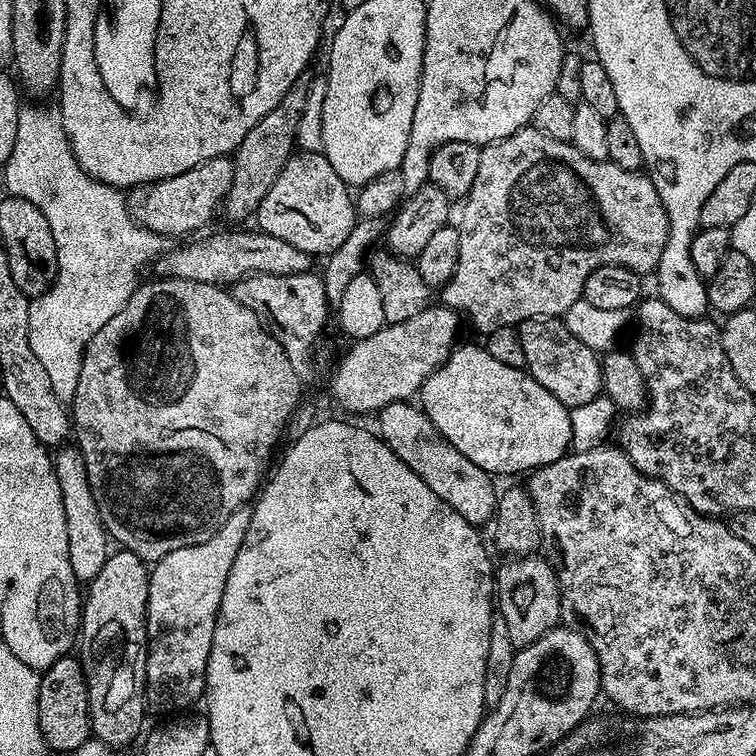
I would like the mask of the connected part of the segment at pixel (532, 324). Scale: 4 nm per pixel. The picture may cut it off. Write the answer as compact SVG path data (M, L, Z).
M539 316L522 321L518 326L522 338L522 350L526 354L524 368L528 375L538 382L538 386L546 386L558 402L562 402L571 410L583 406L602 395L601 357L590 346L578 342L570 330L566 330L563 319L559 316Z

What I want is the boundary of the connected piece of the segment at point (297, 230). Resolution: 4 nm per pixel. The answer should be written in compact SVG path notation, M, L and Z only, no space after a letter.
M297 151L288 159L282 174L274 178L274 186L266 190L266 198L262 198L260 208L254 217L255 223L260 223L257 224L259 231L270 234L274 238L282 238L282 242L290 242L290 246L298 246L298 250L302 250L307 256L313 258L327 258L334 250L338 250L338 246L346 242L350 230L354 230L357 219L358 213L353 193L349 185L345 184L342 178L338 178L334 166L330 166L323 151Z

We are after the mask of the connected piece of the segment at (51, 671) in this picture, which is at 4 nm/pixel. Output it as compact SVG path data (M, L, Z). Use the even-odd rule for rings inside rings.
M75 655L58 658L58 662L43 669L38 690L38 726L42 730L45 745L60 754L78 750L78 746L85 744L92 736L88 679Z

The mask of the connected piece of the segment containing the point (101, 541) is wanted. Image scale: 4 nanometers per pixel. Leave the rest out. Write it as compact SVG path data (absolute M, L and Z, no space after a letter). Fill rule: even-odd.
M75 446L57 447L52 465L58 478L58 490L62 490L62 506L66 509L70 567L77 581L87 582L95 578L102 566L106 566L106 558L110 555L110 537L102 522L102 514L98 514L98 502L94 502L94 490L90 490L90 478L86 478L86 462L82 462L80 449Z

